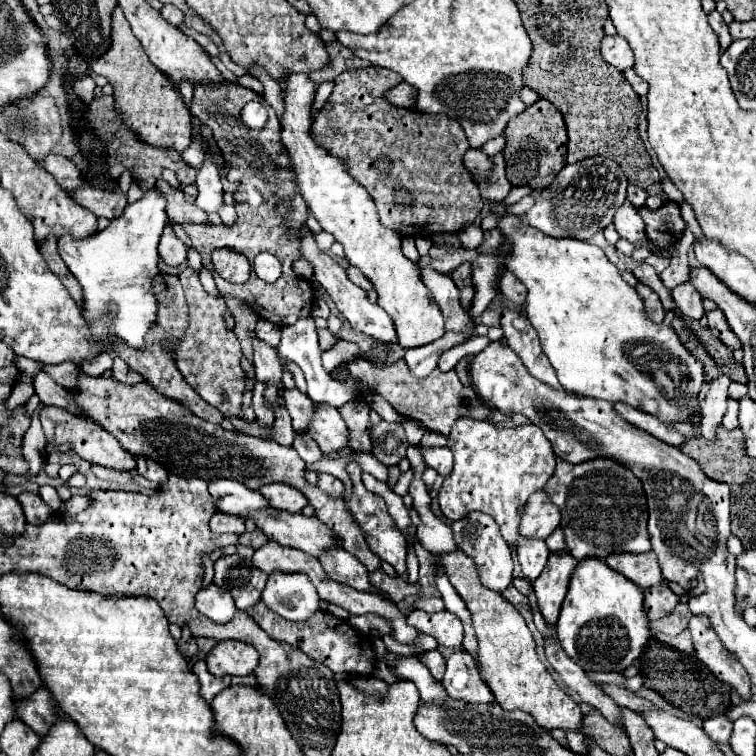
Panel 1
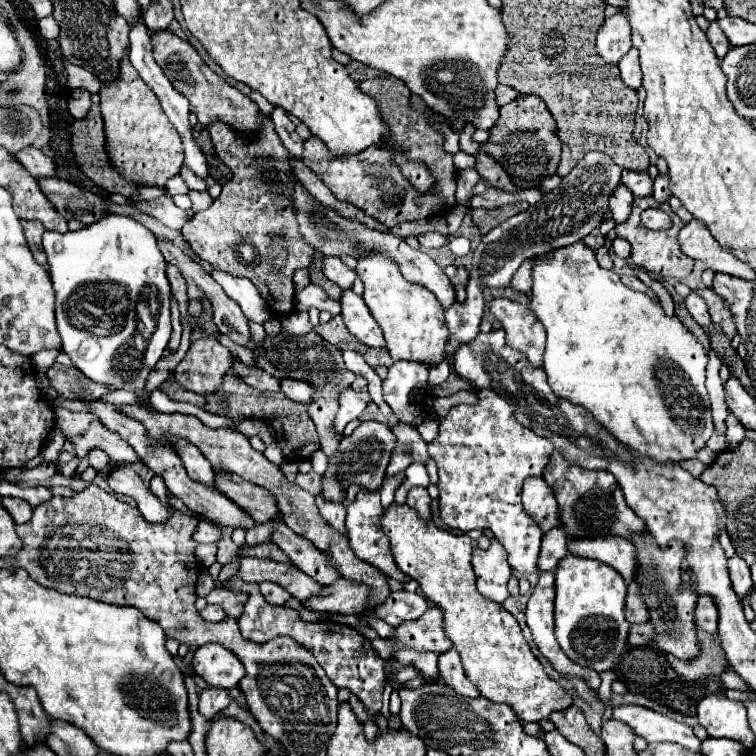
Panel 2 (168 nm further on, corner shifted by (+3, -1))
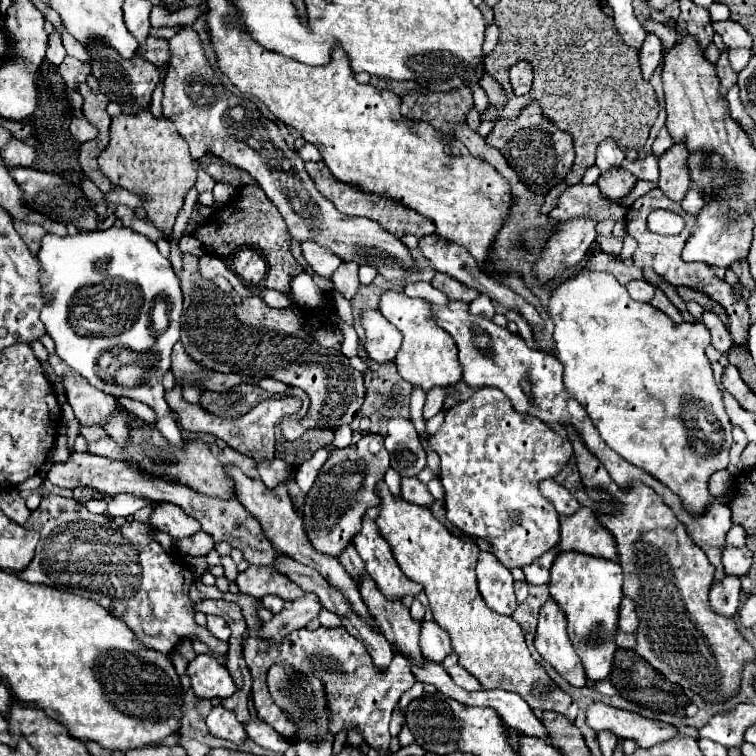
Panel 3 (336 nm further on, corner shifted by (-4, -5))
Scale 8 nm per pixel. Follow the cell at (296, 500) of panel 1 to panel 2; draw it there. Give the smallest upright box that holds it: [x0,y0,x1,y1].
[215,468,279,524]

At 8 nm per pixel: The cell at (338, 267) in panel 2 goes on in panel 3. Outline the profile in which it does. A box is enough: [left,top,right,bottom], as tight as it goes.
[300,242,342,278]

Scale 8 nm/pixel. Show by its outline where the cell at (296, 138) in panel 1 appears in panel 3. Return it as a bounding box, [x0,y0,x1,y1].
[380,288,462,390]

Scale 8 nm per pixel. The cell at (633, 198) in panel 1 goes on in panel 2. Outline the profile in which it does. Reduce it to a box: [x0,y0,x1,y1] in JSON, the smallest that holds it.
[621,170,653,198]

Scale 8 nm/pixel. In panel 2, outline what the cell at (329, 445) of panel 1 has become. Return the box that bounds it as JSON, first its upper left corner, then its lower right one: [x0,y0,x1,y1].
[281,378,313,404]

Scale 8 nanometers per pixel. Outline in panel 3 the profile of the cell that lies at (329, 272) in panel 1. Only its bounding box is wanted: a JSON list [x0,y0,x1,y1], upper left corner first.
[360,308,402,362]

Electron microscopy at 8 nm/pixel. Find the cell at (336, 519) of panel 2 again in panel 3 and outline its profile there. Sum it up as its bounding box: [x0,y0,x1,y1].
[338,542,364,580]

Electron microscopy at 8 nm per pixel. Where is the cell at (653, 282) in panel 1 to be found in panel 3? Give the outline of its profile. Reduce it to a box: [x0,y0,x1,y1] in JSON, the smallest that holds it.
[650,288,682,324]

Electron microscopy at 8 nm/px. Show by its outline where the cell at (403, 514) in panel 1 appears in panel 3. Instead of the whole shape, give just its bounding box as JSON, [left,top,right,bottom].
[384,468,402,496]

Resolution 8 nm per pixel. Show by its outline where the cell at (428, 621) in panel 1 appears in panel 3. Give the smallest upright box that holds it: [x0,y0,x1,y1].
[420,622,452,662]

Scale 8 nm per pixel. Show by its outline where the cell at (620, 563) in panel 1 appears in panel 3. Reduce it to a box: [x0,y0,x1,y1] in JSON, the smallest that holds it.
[560,508,618,560]

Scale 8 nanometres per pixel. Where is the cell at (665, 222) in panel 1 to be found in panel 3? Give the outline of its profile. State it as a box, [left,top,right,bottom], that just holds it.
[626,188,750,344]

